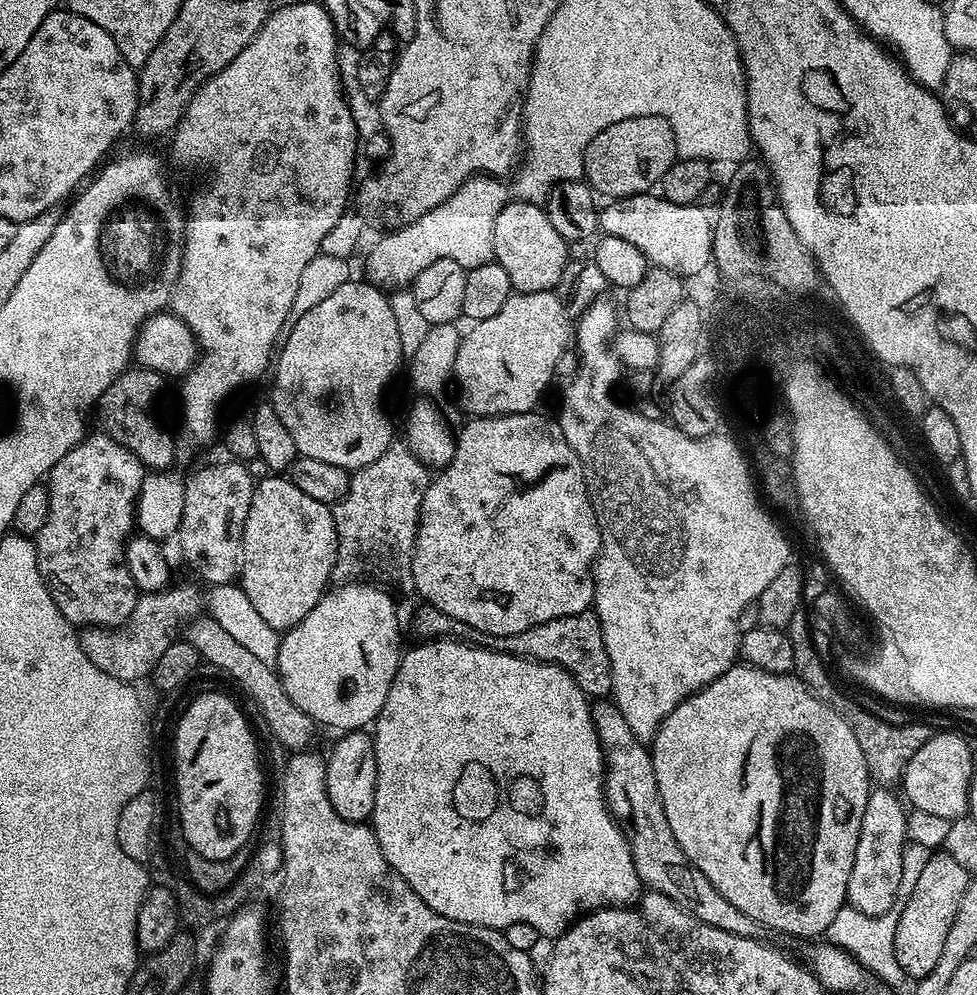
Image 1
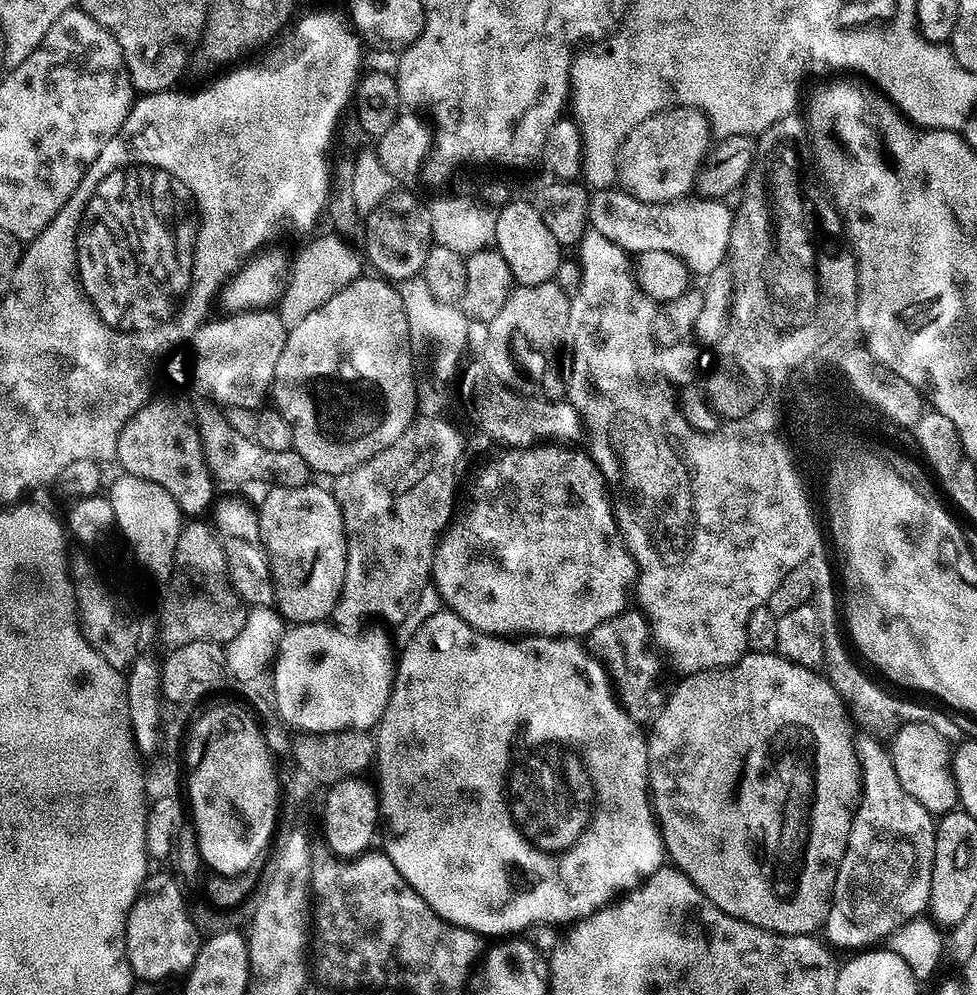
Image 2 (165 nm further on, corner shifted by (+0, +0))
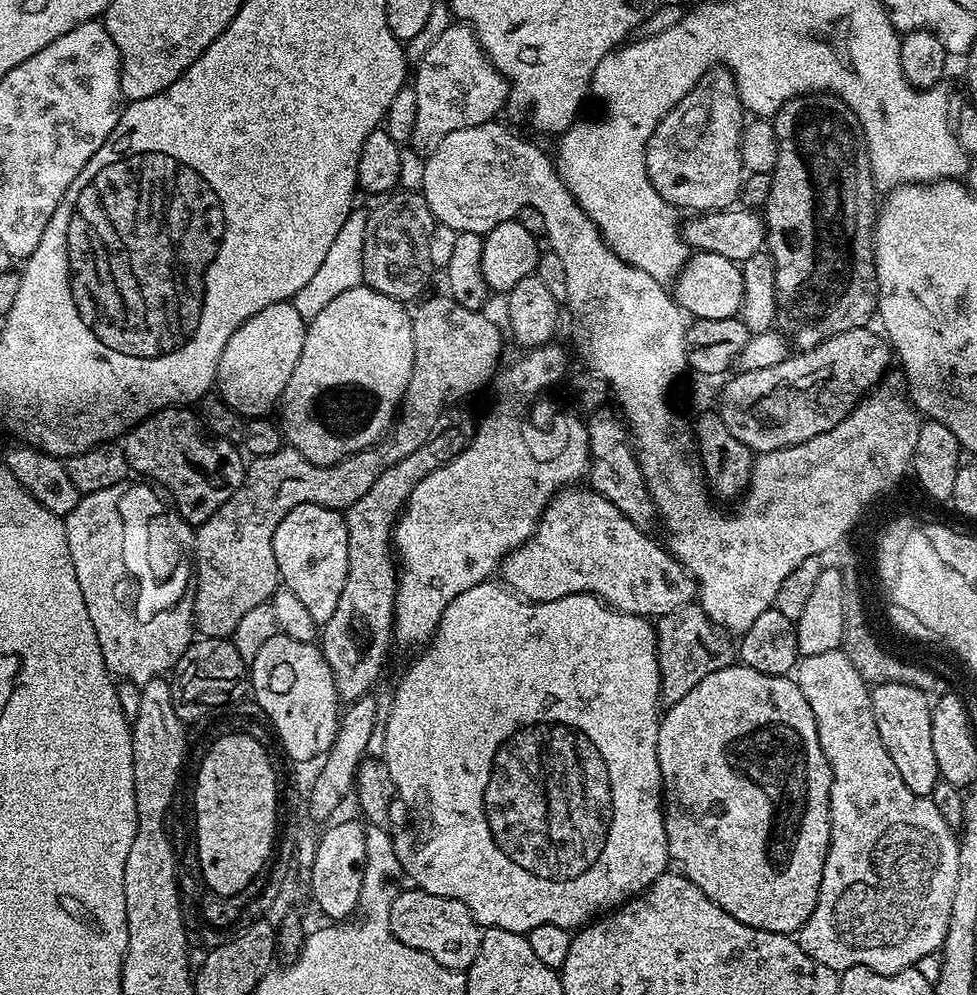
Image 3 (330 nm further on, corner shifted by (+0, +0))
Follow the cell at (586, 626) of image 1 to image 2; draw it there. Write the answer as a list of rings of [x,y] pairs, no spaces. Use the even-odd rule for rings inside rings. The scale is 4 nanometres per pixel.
[[[625,610],[613,620],[602,622],[602,626],[594,626],[594,630],[586,638],[586,644],[592,655],[608,669],[618,699],[630,718],[634,718],[638,725],[648,726],[656,719],[666,699],[665,693],[660,693],[661,653],[654,647],[652,625],[647,616],[643,611],[632,611]]]

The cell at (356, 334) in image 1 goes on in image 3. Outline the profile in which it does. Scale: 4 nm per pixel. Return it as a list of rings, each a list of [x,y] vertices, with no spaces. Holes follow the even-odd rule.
[[[365,286],[346,290],[327,303],[318,316],[306,324],[306,342],[286,390],[280,395],[278,423],[282,436],[291,447],[318,466],[338,461],[380,443],[391,429],[414,366],[414,334],[412,318],[401,301]]]

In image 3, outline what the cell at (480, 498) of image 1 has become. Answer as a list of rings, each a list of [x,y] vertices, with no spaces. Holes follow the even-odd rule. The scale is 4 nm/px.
[[[565,486],[552,497],[552,501],[544,508],[543,514],[540,516],[540,521],[536,523],[536,533],[532,535],[527,542],[520,548],[516,548],[509,556],[504,557],[499,569],[498,576],[507,587],[511,588],[517,596],[522,596],[526,600],[541,600],[542,602],[550,602],[558,598],[566,598],[570,594],[586,593],[587,596],[597,596],[604,601],[608,607],[625,612],[626,614],[634,614],[645,618],[659,618],[676,612],[683,604],[691,604],[697,599],[698,585],[692,579],[691,572],[684,565],[679,564],[674,557],[668,553],[667,547],[663,543],[651,540],[647,535],[647,531],[642,530],[634,522],[630,522],[630,518],[626,518],[626,514],[622,514],[622,510],[618,510],[618,506],[614,506],[614,502],[610,502],[605,496],[596,491],[591,486]]]

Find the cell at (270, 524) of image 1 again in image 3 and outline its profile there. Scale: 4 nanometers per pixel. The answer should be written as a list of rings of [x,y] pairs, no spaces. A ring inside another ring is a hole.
[[[299,504],[278,522],[278,530],[274,530],[274,558],[278,562],[278,570],[283,587],[291,590],[306,606],[310,618],[318,626],[323,626],[334,618],[334,610],[338,610],[338,598],[342,598],[342,586],[346,586],[348,573],[348,523],[335,508],[323,508],[317,504]]]

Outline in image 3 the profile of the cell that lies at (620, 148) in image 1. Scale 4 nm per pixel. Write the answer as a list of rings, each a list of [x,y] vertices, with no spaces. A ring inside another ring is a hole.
[[[713,66],[711,70],[705,74],[701,80],[686,93],[683,98],[678,101],[675,106],[665,114],[658,122],[658,126],[654,130],[654,134],[650,134],[650,142],[644,151],[644,169],[648,175],[648,181],[654,186],[654,190],[658,190],[658,194],[668,204],[677,210],[689,208],[689,213],[699,214],[701,212],[714,212],[717,210],[728,210],[737,203],[740,194],[740,185],[742,181],[742,173],[744,172],[744,160],[740,157],[740,146],[744,134],[744,125],[746,123],[746,109],[743,99],[736,90],[736,77],[732,75],[729,69],[723,66]]]

